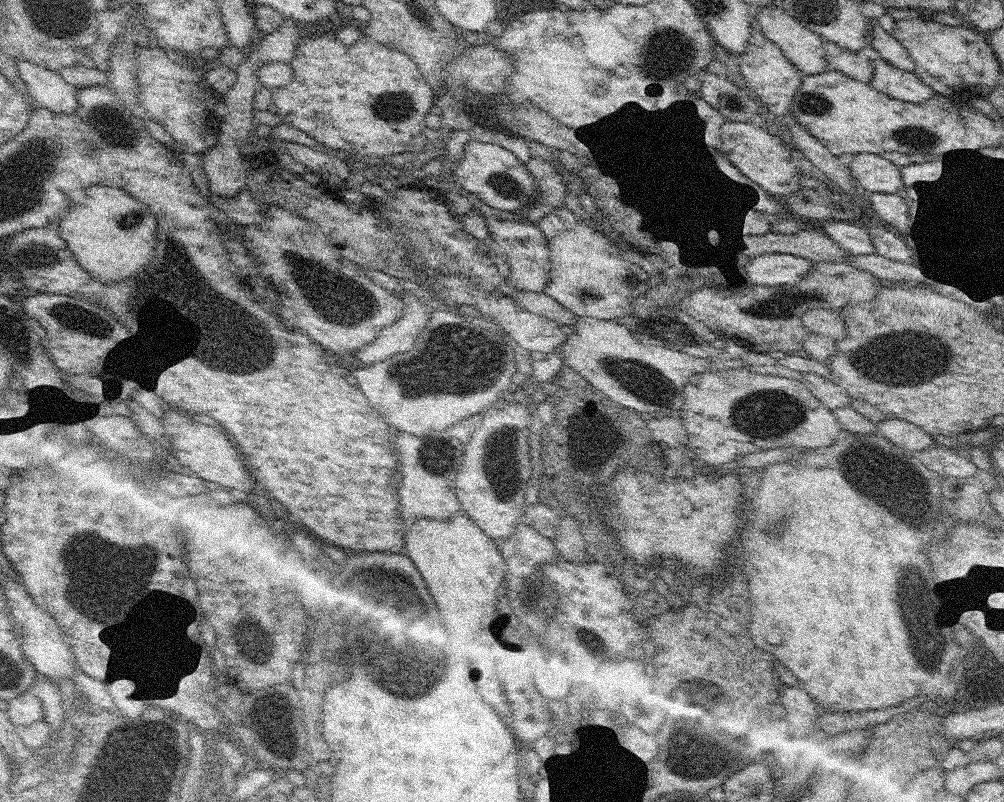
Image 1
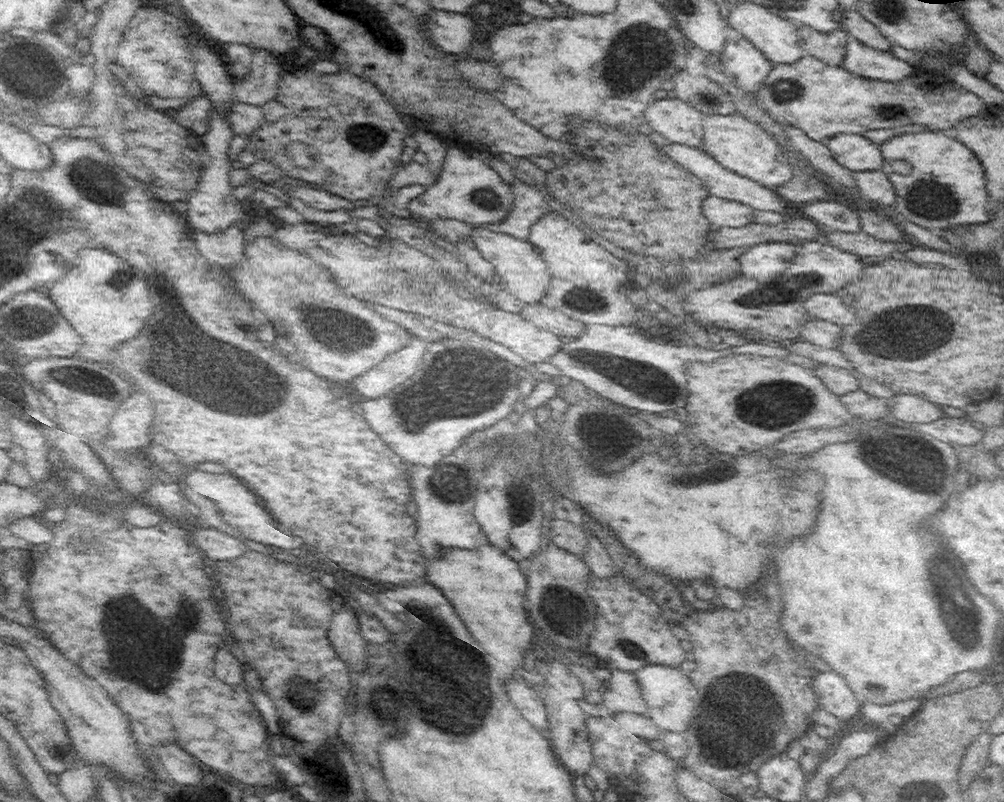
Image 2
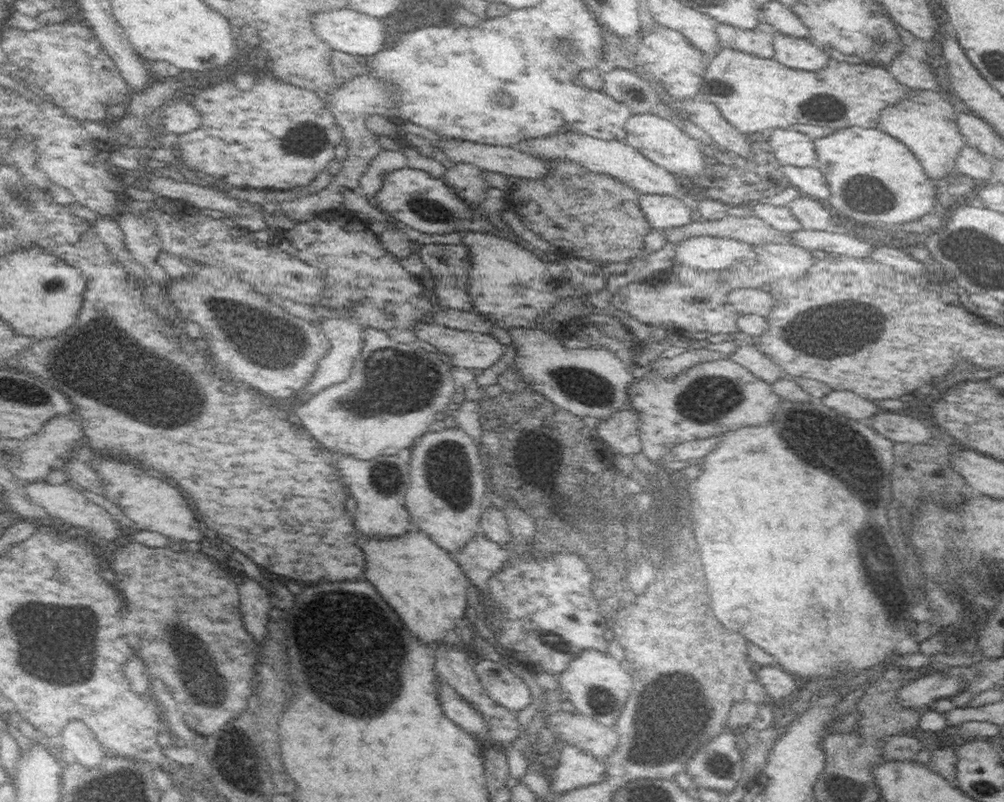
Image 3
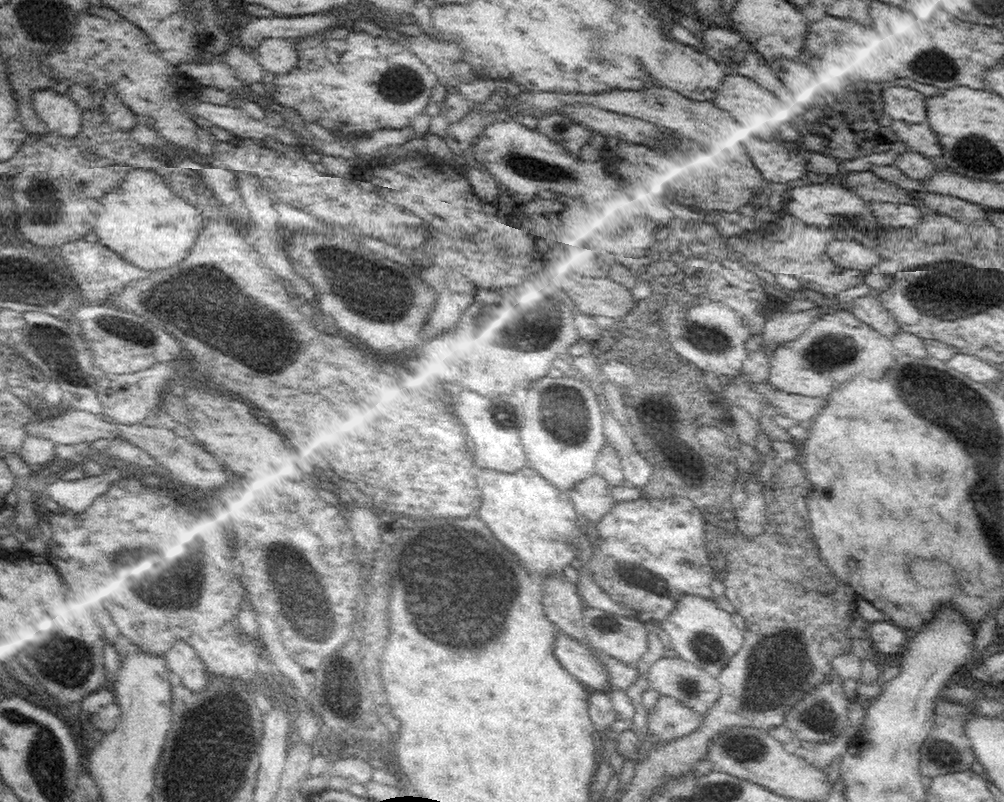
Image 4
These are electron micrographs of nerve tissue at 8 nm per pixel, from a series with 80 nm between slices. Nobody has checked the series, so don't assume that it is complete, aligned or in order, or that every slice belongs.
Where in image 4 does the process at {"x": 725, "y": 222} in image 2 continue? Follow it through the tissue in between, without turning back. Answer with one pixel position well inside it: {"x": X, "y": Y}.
{"x": 777, "y": 165}

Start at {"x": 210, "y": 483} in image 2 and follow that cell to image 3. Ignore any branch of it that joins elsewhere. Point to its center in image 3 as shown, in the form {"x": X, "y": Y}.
{"x": 154, "y": 505}

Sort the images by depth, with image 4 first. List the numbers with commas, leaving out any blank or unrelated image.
4, 3, 1, 2

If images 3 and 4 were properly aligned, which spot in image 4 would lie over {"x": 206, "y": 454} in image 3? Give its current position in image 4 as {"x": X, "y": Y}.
{"x": 309, "y": 401}

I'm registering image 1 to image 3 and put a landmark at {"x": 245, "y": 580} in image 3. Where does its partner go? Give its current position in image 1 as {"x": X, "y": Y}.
{"x": 284, "y": 538}

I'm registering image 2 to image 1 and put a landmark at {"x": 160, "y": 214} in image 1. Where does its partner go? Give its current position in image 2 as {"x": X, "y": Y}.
{"x": 152, "y": 266}

